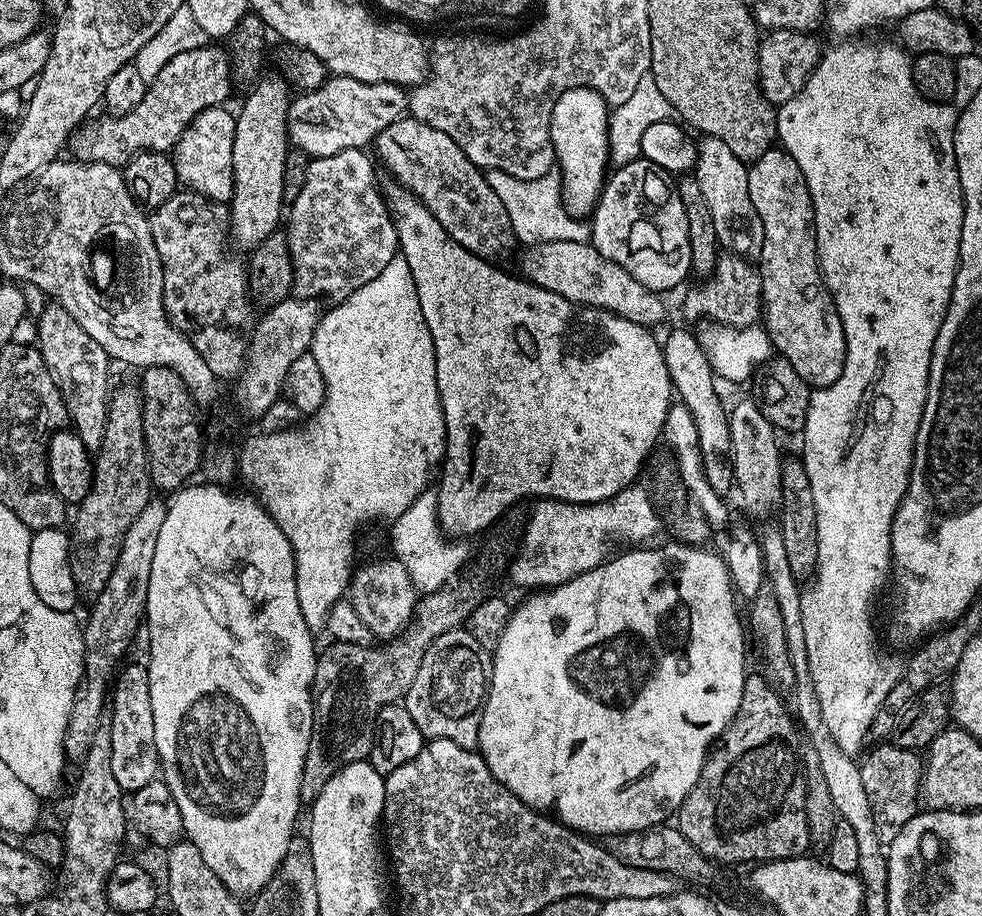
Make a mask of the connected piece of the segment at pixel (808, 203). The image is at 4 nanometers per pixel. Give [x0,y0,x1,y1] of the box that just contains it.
[748,147,846,368]

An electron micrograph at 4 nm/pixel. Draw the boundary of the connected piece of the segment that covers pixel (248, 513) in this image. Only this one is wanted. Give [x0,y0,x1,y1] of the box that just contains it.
[146,482,318,898]

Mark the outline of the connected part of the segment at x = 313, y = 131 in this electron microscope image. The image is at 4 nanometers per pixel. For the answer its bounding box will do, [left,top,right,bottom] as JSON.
[288,75,407,157]

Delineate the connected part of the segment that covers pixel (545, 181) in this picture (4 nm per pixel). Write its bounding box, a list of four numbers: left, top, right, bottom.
[486,168,589,245]

